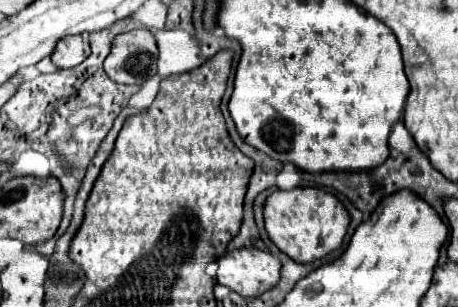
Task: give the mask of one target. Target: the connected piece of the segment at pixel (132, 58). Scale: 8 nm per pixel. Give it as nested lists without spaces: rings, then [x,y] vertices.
[[[130,30],[130,32],[122,32],[114,38],[112,50],[110,50],[108,58],[104,60],[104,70],[114,82],[138,84],[146,76],[156,74],[156,58],[158,58],[158,48],[156,48],[156,40],[154,40],[152,32],[150,30]]]

